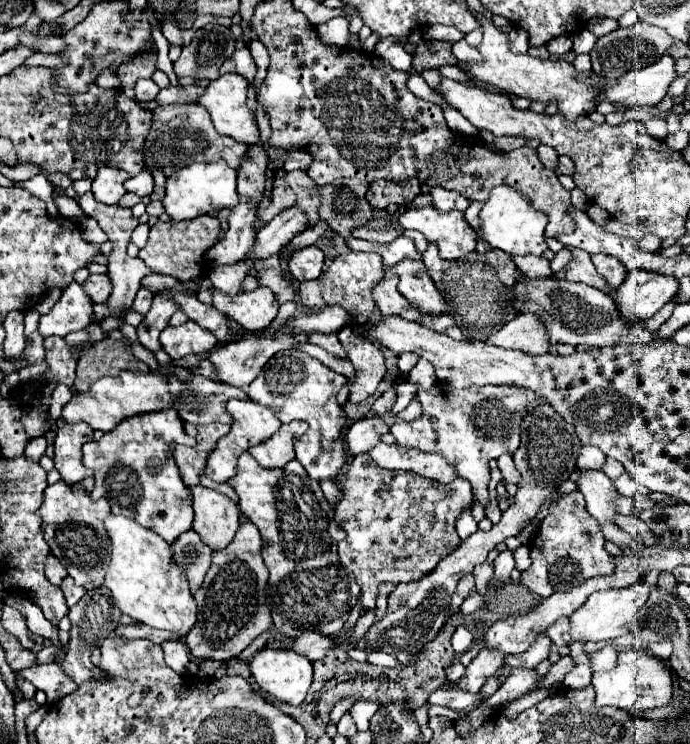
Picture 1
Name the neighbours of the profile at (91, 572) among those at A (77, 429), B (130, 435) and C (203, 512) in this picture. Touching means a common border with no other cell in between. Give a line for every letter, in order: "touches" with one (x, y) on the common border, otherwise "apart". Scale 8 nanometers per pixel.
A: touches (70, 484)
B: touches (99, 498)
C: apart

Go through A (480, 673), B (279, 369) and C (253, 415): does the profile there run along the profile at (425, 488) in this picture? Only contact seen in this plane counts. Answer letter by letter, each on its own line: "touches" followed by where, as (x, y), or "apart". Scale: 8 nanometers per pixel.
A: apart
B: touches (343, 470)
C: apart

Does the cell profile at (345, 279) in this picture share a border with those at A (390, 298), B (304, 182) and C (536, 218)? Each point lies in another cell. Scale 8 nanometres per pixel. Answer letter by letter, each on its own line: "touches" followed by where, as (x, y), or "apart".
A: touches (372, 289)
B: apart
C: apart

